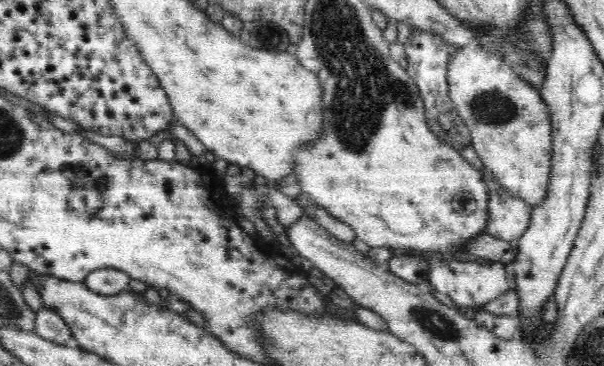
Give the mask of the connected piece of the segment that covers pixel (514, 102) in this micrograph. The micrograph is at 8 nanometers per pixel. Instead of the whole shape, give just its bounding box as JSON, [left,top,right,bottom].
[448,44,553,208]

